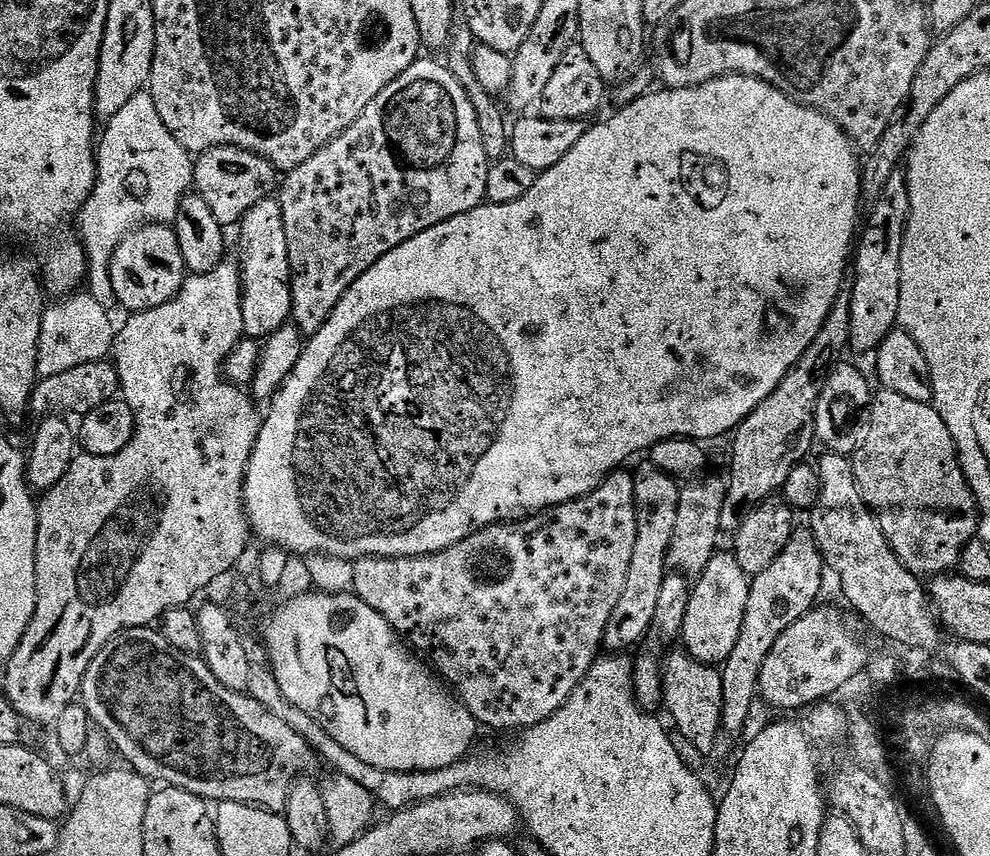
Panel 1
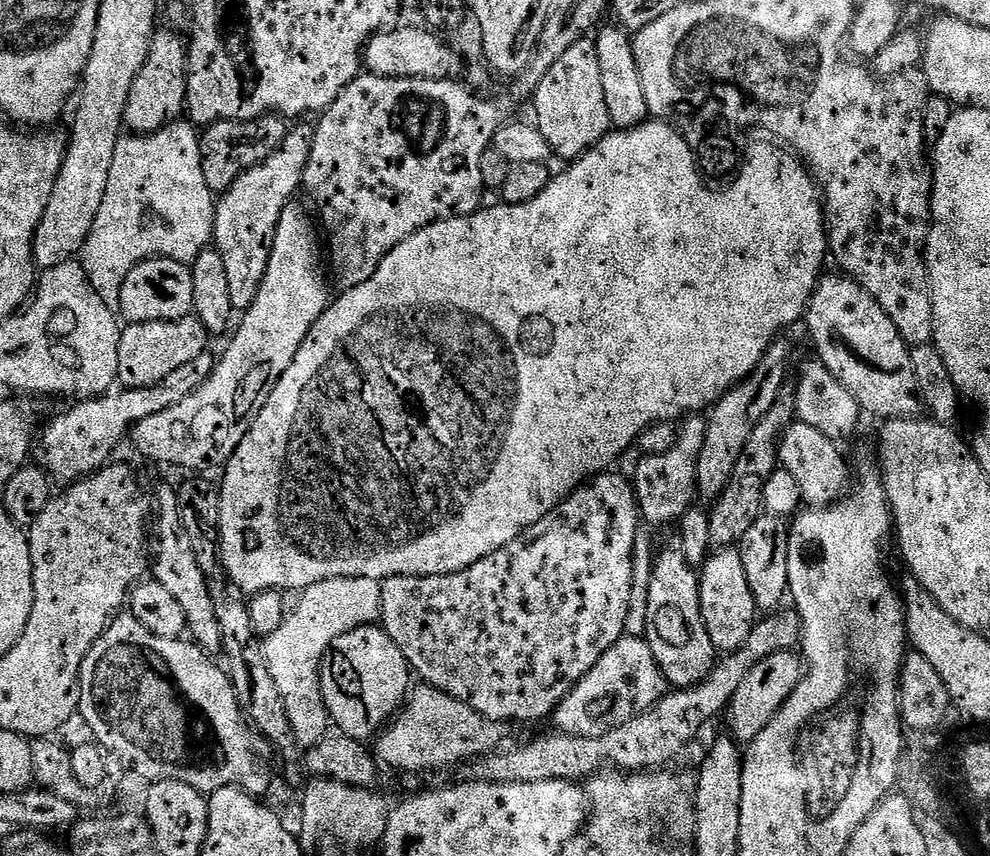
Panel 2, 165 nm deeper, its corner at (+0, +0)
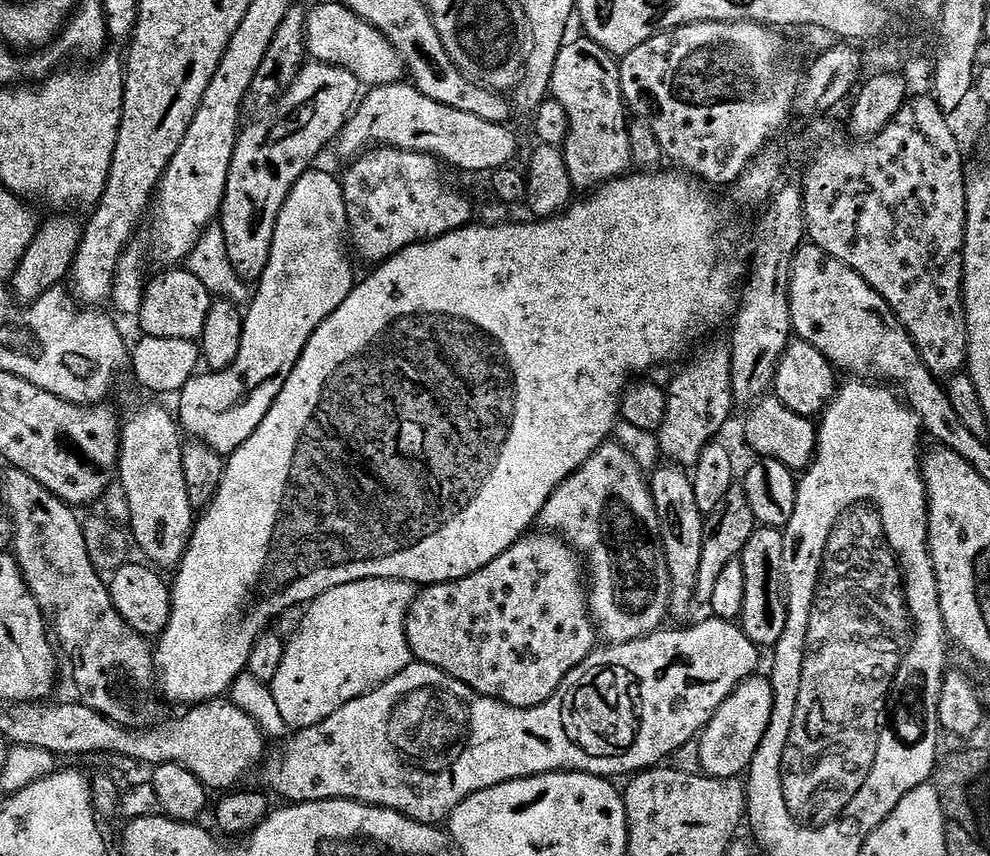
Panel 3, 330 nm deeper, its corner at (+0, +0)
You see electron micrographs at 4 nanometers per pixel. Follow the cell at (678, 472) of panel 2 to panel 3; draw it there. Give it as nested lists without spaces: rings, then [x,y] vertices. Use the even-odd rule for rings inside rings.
[[[727,343],[716,344],[709,352],[704,352],[693,364],[688,364],[672,380],[672,385],[667,385],[666,418],[662,422],[658,433],[660,454],[665,461],[676,466],[694,466],[706,450],[708,444],[717,439],[716,436],[728,424],[732,416],[734,401],[732,399],[732,354]]]

